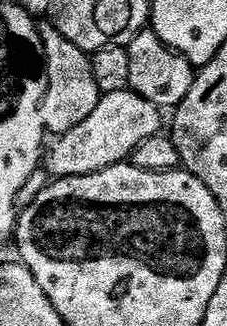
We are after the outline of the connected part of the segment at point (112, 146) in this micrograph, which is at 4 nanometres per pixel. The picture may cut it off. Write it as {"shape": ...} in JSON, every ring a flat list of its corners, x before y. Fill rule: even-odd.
{"shape":[[126,89,119,93,104,93,87,121,79,121,79,125,60,136,61,140,54,147,52,144,48,148,47,167,49,163,54,176,64,177,90,175,114,167,116,163,124,163,145,141,162,134,161,115,162,108,139,97,134,91]]}

